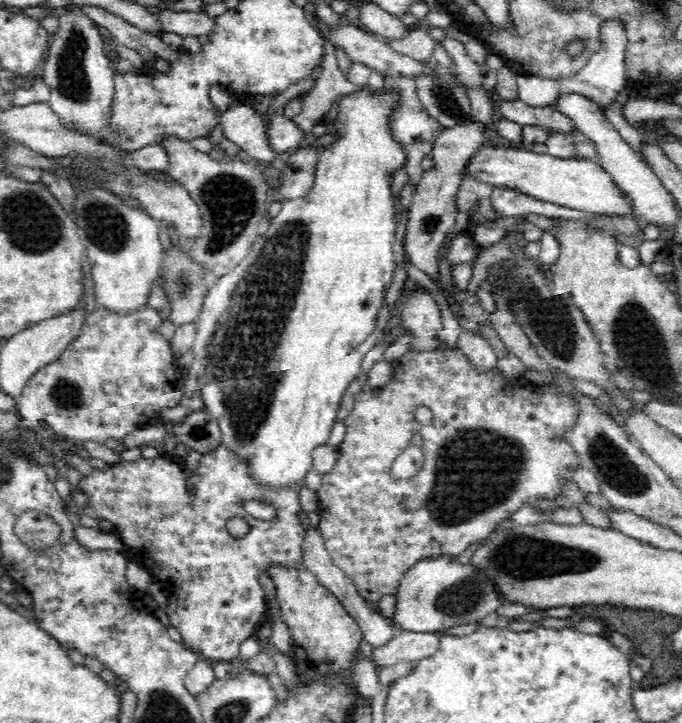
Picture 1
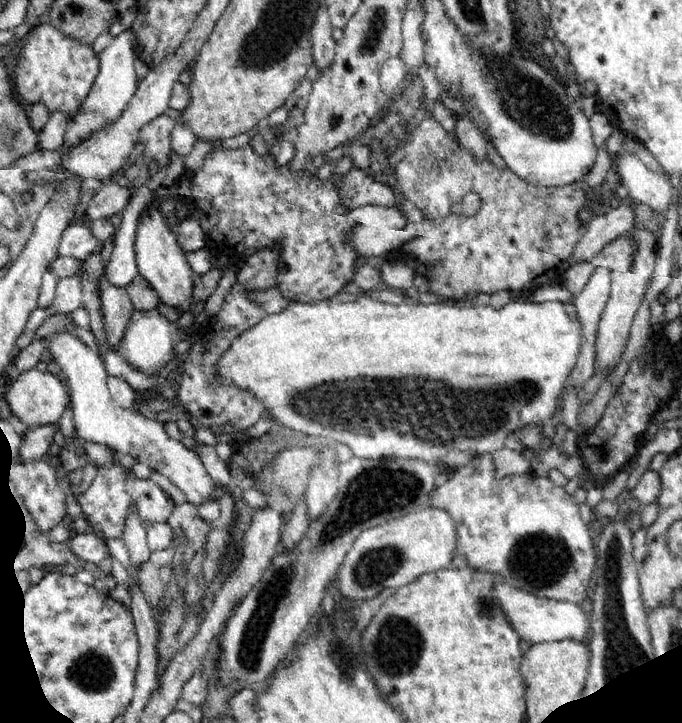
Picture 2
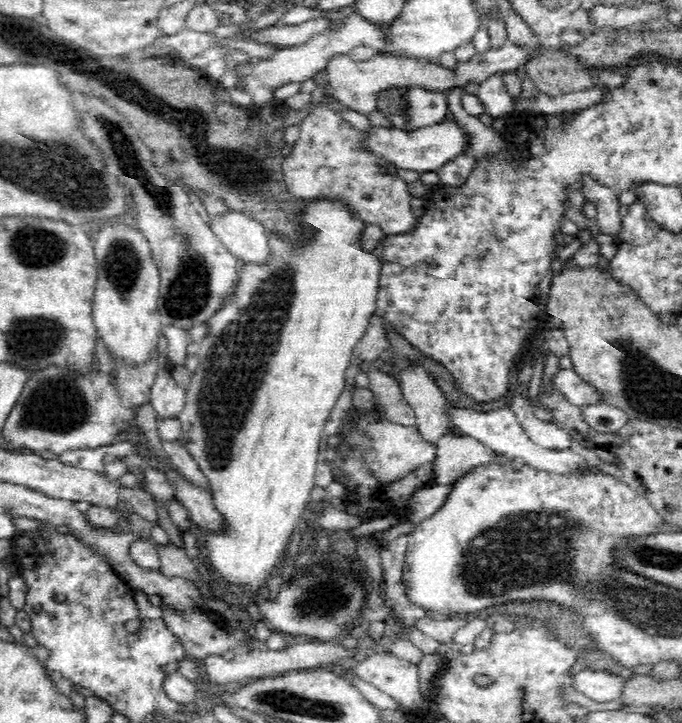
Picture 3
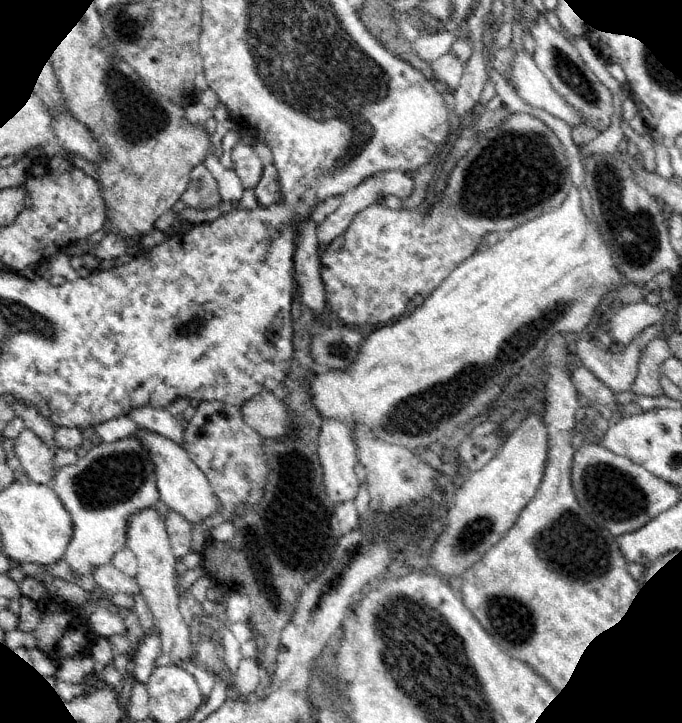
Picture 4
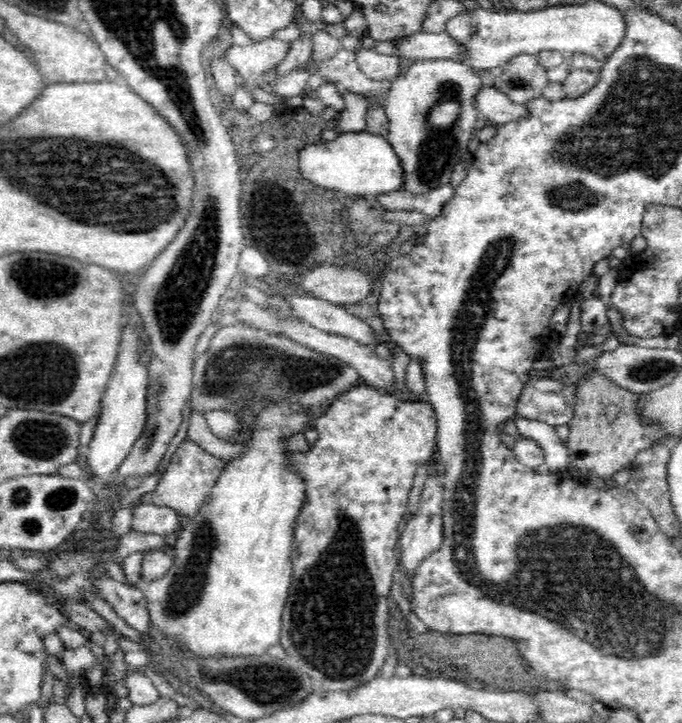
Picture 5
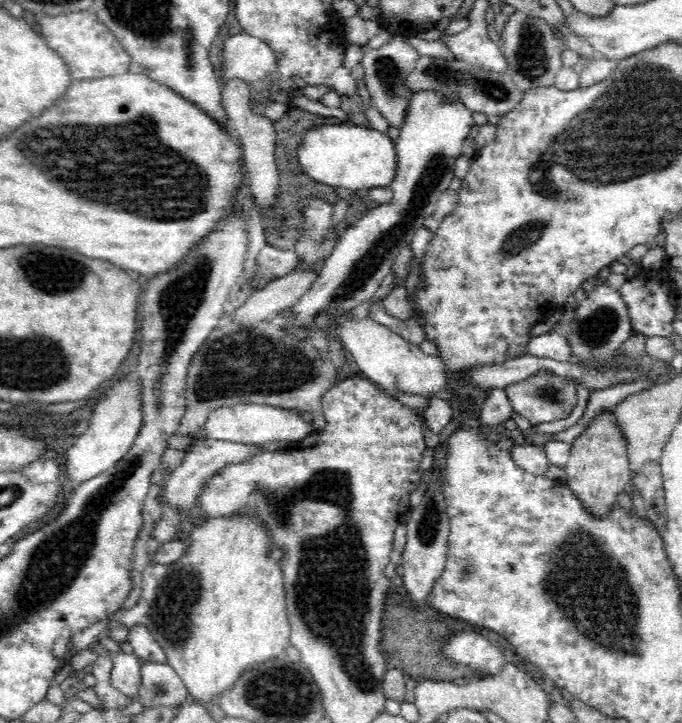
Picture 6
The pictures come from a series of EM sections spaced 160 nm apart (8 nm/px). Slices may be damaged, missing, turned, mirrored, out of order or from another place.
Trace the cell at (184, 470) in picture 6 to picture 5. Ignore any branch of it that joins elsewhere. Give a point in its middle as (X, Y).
(146, 520)

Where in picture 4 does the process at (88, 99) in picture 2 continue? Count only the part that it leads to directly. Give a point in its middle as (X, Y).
(3, 207)

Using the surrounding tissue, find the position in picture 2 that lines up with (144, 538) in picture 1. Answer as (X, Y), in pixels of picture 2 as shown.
(647, 444)

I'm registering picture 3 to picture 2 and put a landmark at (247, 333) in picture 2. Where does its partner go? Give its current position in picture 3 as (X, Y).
(363, 199)

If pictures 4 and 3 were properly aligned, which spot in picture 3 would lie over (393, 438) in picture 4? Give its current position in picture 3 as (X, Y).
(249, 315)

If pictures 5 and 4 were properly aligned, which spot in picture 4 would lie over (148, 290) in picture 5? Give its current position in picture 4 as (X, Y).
(440, 541)

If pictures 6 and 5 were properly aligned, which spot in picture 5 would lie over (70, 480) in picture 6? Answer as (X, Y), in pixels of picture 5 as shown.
(69, 488)

